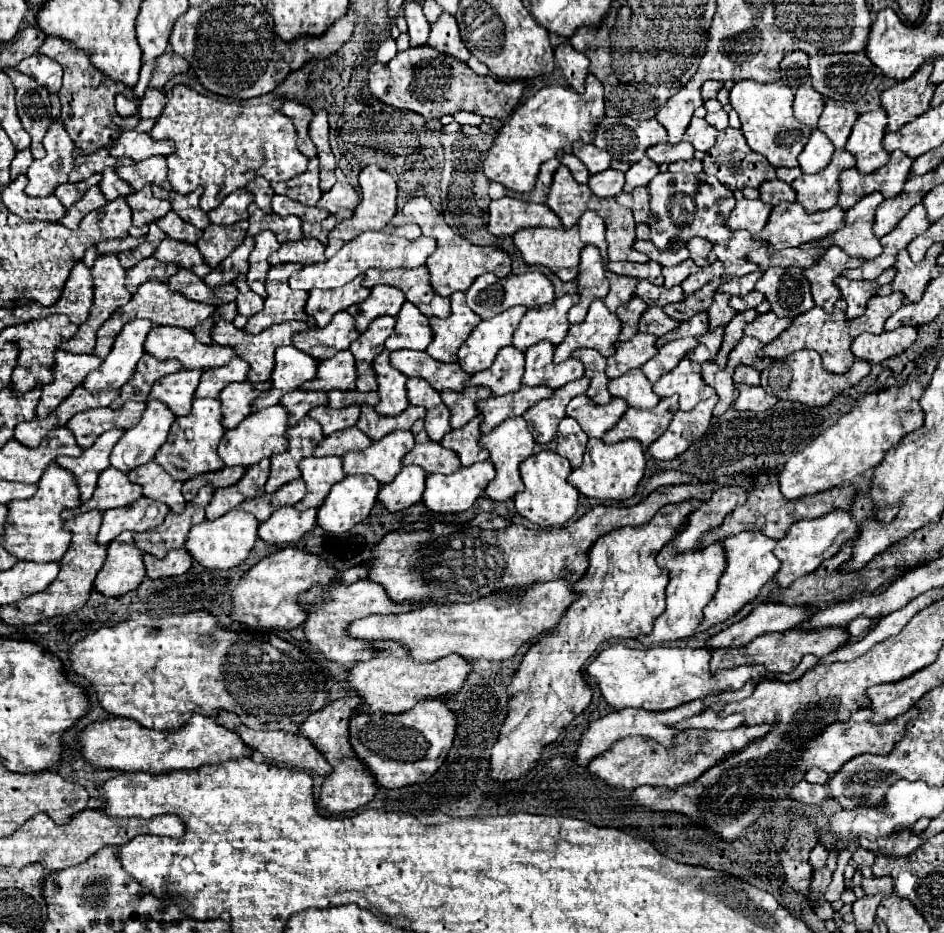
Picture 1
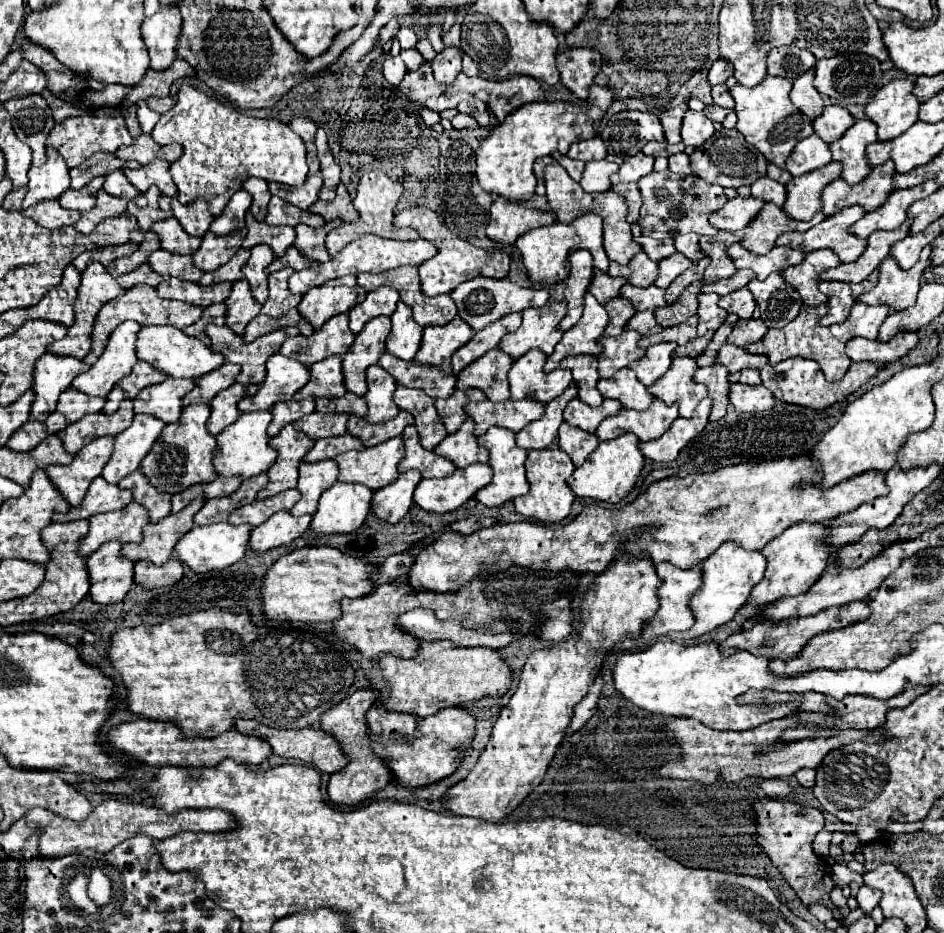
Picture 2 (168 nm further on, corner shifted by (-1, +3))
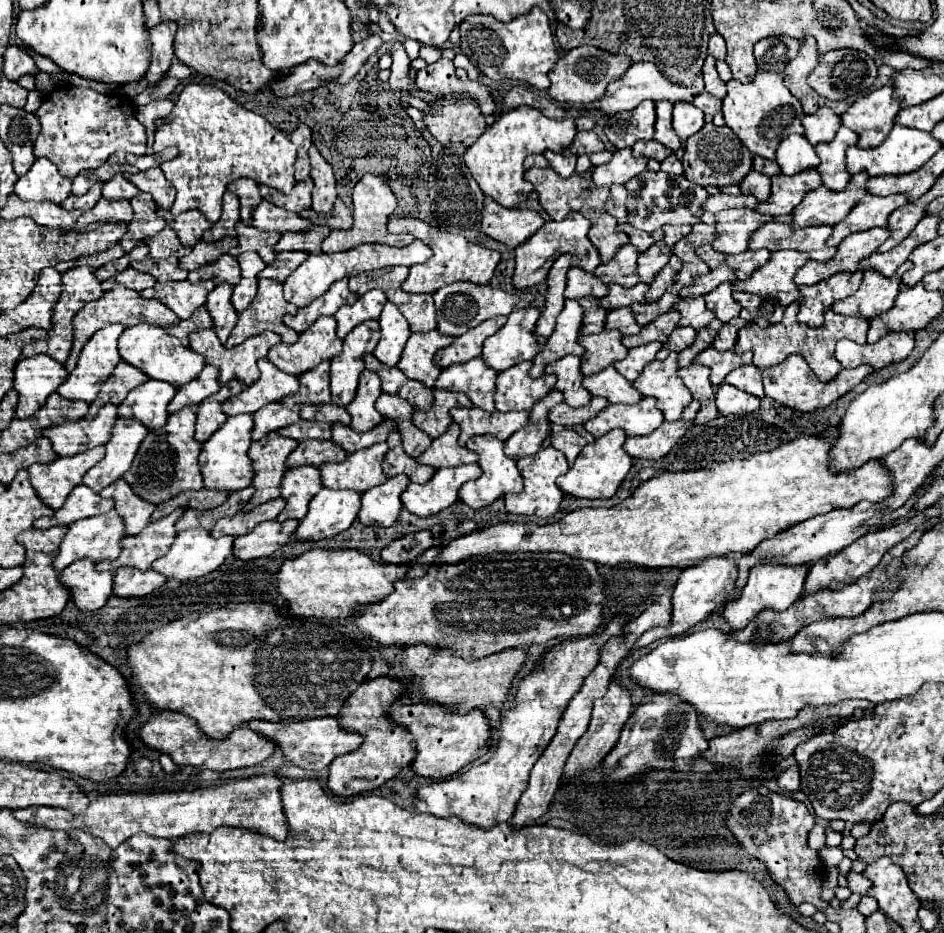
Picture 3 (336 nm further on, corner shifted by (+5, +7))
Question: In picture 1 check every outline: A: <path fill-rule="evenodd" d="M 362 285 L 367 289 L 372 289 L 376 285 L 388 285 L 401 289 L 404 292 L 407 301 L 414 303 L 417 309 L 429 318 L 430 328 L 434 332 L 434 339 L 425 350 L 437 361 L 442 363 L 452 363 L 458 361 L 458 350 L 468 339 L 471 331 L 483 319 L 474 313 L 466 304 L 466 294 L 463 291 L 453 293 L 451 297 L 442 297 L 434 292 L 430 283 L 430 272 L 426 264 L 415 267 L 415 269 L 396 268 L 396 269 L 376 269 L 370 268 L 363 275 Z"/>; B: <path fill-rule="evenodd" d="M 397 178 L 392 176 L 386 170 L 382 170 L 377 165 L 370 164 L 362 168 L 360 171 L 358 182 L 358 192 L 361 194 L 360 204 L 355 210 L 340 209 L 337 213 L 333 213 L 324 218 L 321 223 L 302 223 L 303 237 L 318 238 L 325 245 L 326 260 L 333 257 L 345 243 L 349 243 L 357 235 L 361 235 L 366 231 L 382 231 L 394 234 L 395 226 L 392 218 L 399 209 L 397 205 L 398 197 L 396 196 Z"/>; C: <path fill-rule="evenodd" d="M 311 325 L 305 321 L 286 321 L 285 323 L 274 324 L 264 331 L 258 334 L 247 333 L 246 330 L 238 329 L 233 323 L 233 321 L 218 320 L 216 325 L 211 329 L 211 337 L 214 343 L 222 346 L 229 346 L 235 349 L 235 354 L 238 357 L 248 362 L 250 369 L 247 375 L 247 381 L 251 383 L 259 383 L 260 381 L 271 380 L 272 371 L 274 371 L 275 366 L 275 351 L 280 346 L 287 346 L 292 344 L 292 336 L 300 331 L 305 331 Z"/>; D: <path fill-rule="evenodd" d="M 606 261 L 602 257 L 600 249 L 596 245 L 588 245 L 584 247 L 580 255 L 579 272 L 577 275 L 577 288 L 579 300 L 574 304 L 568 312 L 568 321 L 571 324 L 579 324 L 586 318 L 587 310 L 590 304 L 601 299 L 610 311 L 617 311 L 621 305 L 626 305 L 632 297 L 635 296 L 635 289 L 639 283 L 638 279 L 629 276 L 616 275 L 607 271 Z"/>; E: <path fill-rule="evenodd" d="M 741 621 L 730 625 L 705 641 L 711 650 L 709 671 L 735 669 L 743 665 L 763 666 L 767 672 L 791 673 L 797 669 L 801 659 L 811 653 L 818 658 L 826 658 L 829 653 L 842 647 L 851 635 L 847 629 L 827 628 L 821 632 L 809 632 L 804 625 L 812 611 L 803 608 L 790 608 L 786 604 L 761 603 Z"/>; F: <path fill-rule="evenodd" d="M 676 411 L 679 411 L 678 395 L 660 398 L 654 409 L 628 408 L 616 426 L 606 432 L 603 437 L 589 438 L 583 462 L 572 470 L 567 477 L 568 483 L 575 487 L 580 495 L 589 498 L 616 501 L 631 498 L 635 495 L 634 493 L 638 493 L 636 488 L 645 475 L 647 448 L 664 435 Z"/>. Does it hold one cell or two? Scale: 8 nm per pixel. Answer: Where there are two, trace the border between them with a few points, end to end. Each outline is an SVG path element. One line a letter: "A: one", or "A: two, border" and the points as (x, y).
A: two, border (449, 297), (450, 313), (447, 316), (444, 318), (437, 316), (428, 317)
B: two, border (354, 210), (350, 216), (344, 218), (327, 235), (325, 245)
C: one
D: two, border (607, 271), (605, 277), (609, 283), (609, 291), (603, 299)
E: two, border (802, 626), (782, 631), (766, 632), (756, 636), (742, 646), (727, 646), (711, 650)
F: two, border (601, 437), (606, 443), (633, 438), (641, 444), (645, 451)

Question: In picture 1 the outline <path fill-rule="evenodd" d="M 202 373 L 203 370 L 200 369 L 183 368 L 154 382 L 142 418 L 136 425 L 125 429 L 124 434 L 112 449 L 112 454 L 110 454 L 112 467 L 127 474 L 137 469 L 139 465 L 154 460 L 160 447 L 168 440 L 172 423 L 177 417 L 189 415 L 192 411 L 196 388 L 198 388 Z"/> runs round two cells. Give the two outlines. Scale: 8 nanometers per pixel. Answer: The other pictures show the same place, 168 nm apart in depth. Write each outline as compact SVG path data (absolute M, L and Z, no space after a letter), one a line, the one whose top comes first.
M180 369L152 385L149 400L163 401L177 417L189 415L203 370Z
M148 399L140 421L136 425L125 429L120 440L114 445L112 454L110 454L110 465L127 474L137 469L139 465L144 465L154 460L154 456L156 456L160 447L168 440L172 423L174 423L176 418L177 416L174 412L162 400Z

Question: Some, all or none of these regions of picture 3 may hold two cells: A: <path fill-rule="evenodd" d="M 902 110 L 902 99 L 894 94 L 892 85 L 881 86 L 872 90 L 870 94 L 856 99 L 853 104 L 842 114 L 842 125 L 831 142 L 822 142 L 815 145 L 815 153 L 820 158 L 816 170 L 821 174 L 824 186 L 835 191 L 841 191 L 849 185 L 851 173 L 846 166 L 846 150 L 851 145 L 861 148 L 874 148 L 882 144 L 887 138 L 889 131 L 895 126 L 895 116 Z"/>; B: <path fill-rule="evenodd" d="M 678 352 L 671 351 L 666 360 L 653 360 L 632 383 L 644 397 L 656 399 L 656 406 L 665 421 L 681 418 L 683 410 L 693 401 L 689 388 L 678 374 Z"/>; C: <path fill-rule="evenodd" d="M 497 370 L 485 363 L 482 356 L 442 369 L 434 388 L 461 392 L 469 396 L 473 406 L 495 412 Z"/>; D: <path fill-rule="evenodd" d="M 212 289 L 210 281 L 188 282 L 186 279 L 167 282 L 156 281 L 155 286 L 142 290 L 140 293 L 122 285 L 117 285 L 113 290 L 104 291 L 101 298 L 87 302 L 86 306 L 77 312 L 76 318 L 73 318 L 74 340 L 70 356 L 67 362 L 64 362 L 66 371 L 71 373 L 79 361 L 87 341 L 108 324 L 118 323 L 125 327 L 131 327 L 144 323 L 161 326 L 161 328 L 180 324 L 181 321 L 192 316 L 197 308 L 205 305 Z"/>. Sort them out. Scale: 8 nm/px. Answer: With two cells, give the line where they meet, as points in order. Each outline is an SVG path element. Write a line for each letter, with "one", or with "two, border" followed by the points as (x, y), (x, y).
A: two, border (842, 125), (849, 127), (856, 134), (856, 144)
B: one
C: one
D: two, border (139, 293), (144, 297), (154, 297), (162, 301), (182, 320)

